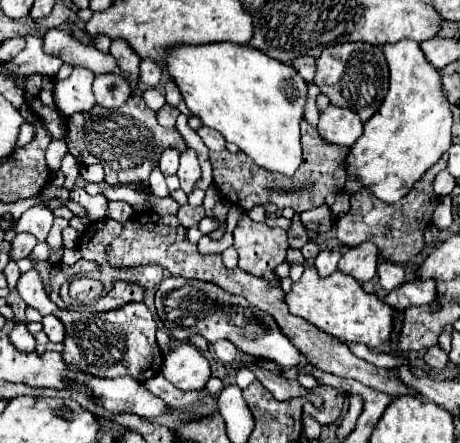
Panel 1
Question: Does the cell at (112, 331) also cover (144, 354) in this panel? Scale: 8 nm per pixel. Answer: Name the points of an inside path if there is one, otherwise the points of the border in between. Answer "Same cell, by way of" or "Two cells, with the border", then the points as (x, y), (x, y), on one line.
Same cell, by way of (135, 330)

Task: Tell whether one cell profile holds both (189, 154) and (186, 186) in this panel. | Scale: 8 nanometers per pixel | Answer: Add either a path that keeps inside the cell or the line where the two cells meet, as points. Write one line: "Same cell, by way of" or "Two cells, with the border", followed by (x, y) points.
Same cell, by way of (187, 185)

